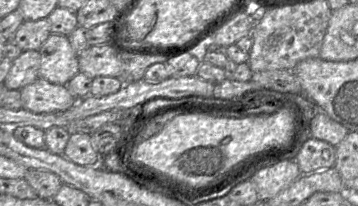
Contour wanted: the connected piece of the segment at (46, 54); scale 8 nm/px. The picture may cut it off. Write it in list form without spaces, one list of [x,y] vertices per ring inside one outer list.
[[[51,33],[39,52],[39,76],[51,83],[67,85],[80,72],[78,55],[66,35]]]

